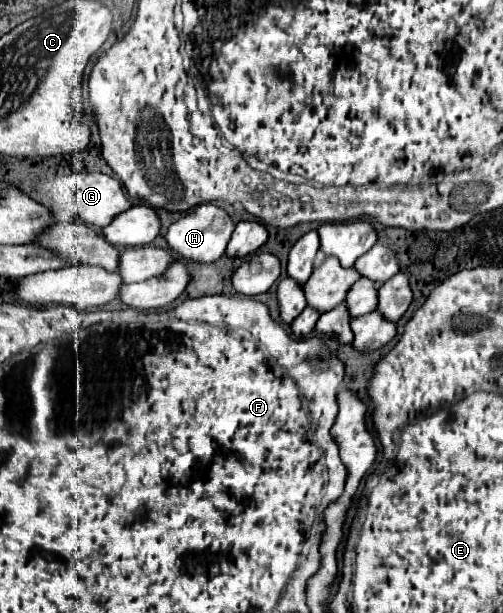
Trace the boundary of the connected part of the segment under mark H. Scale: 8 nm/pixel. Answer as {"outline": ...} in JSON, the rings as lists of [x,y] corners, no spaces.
{"outline":[[[199,205],[195,213],[175,221],[169,229],[167,229],[167,245],[173,253],[181,255],[183,259],[189,259],[189,261],[203,261],[203,263],[211,263],[211,261],[217,261],[223,253],[225,253],[225,247],[227,247],[227,241],[233,233],[233,221],[231,217],[219,209],[217,205]]]}

